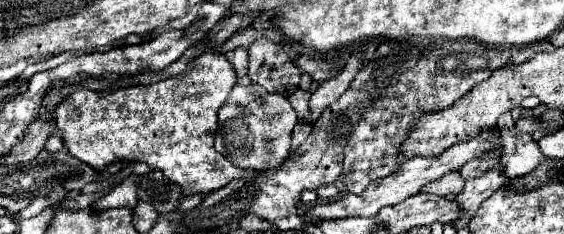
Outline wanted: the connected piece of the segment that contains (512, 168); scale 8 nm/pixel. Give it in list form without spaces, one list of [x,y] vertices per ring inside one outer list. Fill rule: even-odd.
[[[501,114],[497,120],[499,130],[503,132],[503,156],[501,156],[501,166],[507,174],[507,178],[517,178],[525,176],[531,170],[535,170],[541,164],[541,150],[537,146],[537,140],[533,140],[529,134],[513,134],[515,120],[511,114]]]

